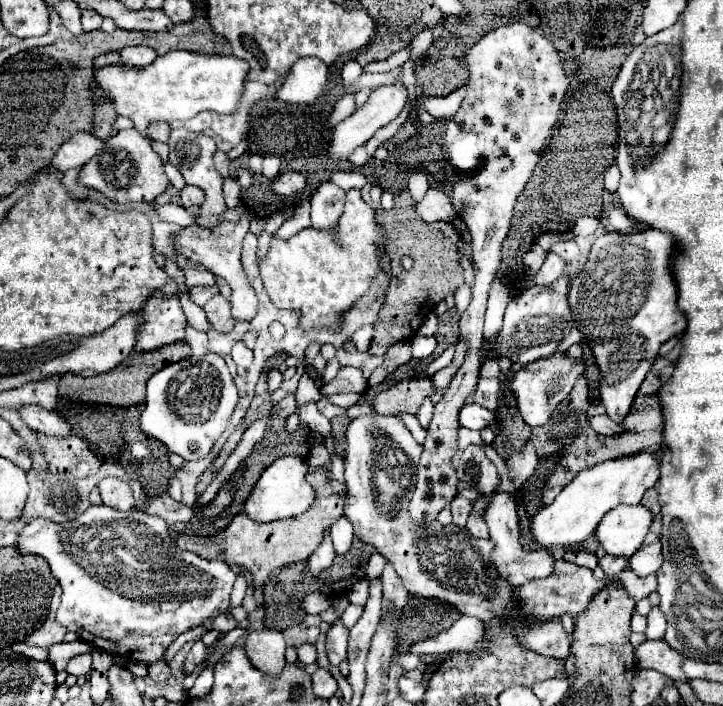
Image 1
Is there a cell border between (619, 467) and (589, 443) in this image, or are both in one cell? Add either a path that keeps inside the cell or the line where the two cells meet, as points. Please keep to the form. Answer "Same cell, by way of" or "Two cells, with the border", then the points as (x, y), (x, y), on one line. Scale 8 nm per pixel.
Two cells, with the border (561, 491), (584, 468), (596, 466), (596, 464), (601, 464), (614, 458), (631, 456), (636, 454), (636, 452), (648, 451), (654, 453), (661, 451)

